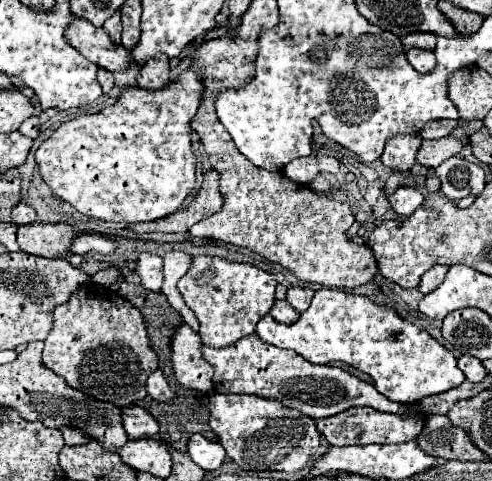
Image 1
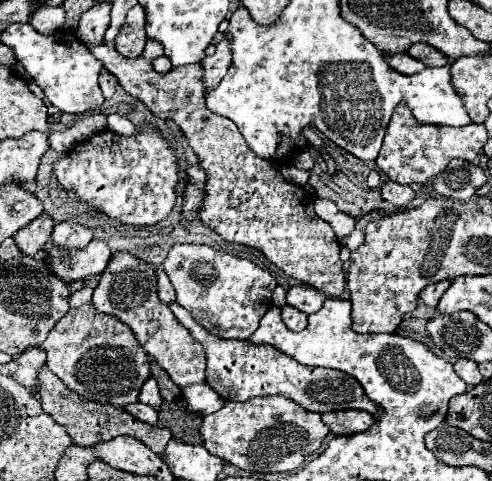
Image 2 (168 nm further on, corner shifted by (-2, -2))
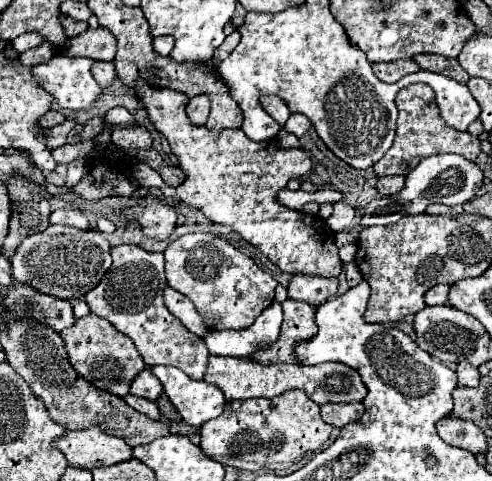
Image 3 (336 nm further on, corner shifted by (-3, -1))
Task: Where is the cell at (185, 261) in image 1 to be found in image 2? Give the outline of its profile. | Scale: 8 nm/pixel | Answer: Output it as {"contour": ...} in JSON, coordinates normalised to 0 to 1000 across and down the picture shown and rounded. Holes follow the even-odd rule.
{"contour":[[[343,632],[348,649],[356,661],[388,690],[392,703],[400,703],[417,732],[421,732],[421,769],[417,769],[417,794],[457,832],[482,832],[498,836],[518,823],[579,823],[612,840],[616,848],[632,857],[673,857],[673,852],[705,852],[705,848],[726,848],[726,852],[746,852],[754,861],[766,861],[766,844],[742,823],[734,798],[713,786],[709,778],[697,778],[689,769],[673,765],[636,765],[636,761],[616,761],[591,740],[567,732],[555,719],[514,719],[502,715],[498,707],[453,707],[421,690],[409,674],[392,665],[392,657],[364,632]]]}

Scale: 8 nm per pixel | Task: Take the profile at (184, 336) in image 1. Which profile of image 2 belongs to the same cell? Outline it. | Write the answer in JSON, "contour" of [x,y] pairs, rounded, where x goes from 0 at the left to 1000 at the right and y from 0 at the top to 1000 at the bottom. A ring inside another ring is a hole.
{"contour":[[[230,524],[217,557],[209,561],[197,599],[189,603],[189,636],[205,653],[226,653],[258,674],[283,719],[311,744],[360,802],[417,794],[417,732],[413,719],[384,694],[376,678],[356,665],[339,632],[319,615],[319,557],[303,545],[274,536],[262,524]]]}

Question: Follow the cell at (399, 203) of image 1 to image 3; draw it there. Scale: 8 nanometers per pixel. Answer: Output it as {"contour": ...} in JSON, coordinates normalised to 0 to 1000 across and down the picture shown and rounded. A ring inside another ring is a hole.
{"contour":[[[797,364],[797,368],[768,368],[768,397],[772,405],[789,410],[789,405],[805,405],[821,393],[821,380],[825,372],[817,364]]]}

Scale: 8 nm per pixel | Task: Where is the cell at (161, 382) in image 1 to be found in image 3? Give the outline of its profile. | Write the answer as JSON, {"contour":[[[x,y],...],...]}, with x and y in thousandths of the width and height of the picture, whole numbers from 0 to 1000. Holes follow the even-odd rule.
{"contour":[[[293,767],[264,805],[264,817],[276,825],[293,825],[305,834],[317,834],[321,821],[329,817],[329,796],[317,788],[317,780],[305,767]]]}

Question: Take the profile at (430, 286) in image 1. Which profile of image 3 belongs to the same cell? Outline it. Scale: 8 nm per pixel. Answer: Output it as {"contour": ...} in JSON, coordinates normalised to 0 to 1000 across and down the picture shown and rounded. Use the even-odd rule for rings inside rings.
{"contour":[[[882,593],[866,609],[866,634],[902,634],[911,622],[911,605],[915,605],[915,593]]]}

